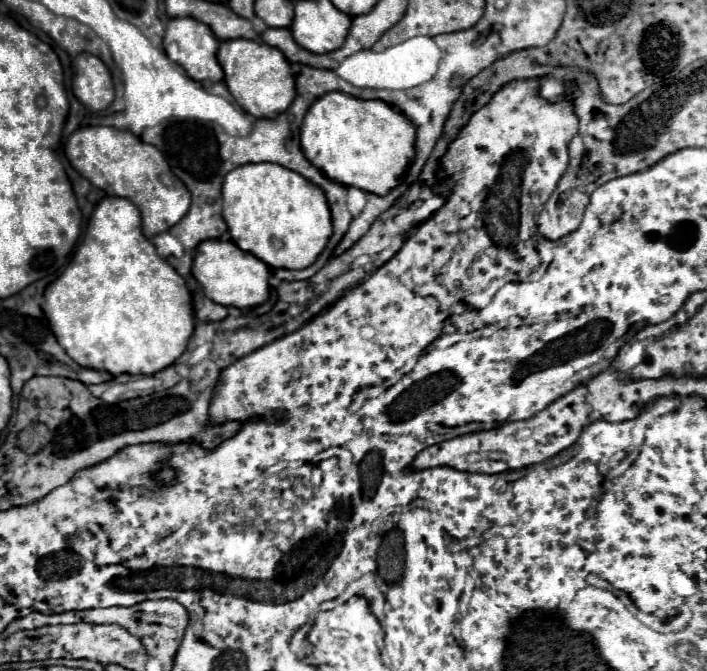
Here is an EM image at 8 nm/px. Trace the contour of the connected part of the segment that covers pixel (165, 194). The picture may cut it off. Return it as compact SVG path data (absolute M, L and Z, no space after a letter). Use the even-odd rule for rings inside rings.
M110 126L78 128L66 142L66 156L70 164L96 188L138 202L146 238L170 230L190 208L190 194L186 186L174 178L164 156L128 130L116 130Z

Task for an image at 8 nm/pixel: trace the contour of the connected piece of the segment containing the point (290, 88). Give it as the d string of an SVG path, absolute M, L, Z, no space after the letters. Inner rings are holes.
M224 40L218 48L218 64L224 70L224 82L234 100L254 118L276 118L286 112L296 96L294 76L284 54L264 42L254 40Z

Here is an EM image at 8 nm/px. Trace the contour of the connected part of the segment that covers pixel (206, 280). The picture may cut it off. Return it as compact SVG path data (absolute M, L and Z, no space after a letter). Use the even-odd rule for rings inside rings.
M204 240L198 244L192 264L194 278L202 284L204 294L222 306L252 308L268 300L268 278L270 268L256 256L236 248L232 240Z

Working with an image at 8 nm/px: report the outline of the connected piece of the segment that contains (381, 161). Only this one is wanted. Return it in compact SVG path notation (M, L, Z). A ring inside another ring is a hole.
M328 92L304 116L300 144L304 156L328 178L378 196L400 184L404 170L414 160L414 124L382 100L362 100L344 92Z

